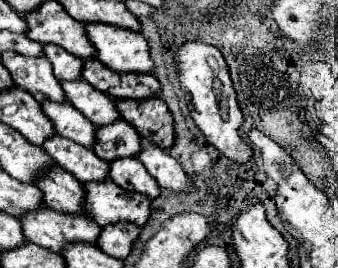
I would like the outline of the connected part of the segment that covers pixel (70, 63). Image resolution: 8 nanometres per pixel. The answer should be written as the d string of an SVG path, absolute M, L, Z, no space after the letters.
M44 44L44 54L54 66L54 76L58 80L82 80L82 68L84 60L78 56L72 56L60 46Z

